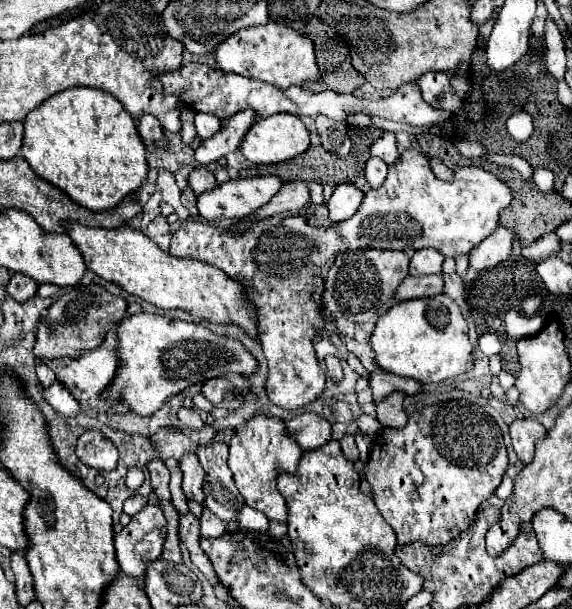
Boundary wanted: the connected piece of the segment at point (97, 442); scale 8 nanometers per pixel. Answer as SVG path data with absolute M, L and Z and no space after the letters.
M98 429L86 431L78 439L76 455L84 465L94 467L98 471L114 471L118 461L116 445L108 437L104 437Z

